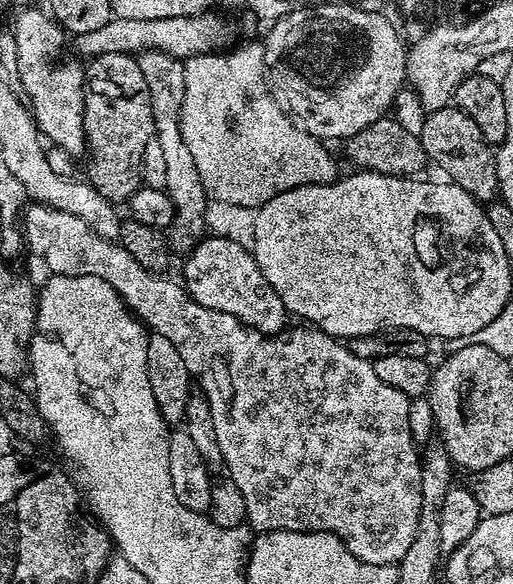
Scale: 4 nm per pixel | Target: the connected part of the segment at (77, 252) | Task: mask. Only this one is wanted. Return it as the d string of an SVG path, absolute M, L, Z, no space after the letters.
M31 202L29 206L25 208L24 214L20 219L20 226L22 229L22 234L24 236L25 246L28 248L28 251L31 251L38 259L46 259L47 272L56 274L56 275L71 275L72 277L80 277L81 275L87 275L88 277L100 277L104 281L108 281L108 285L112 285L112 289L116 289L116 293L121 297L123 303L130 308L131 312L151 332L159 334L161 336L168 337L172 341L173 347L177 348L177 352L180 353L181 360L187 365L190 370L191 376L196 380L197 386L198 383L200 386L200 394L205 397L208 401L208 409L212 409L212 426L216 428L216 442L220 445L220 453L222 454L222 461L224 464L225 474L230 478L231 481L236 485L236 489L240 489L240 493L244 496L244 505L246 506L246 518L248 520L249 526L253 528L255 532L265 533L268 531L327 531L332 533L336 538L341 539L343 545L350 550L354 556L356 556L360 561L364 561L368 565L397 565L400 563L401 559L404 557L405 553L408 551L408 547L412 545L414 534L417 531L418 518L420 517L421 511L421 469L422 464L420 462L420 451L416 446L416 442L413 439L412 433L409 431L408 425L408 407L410 399L406 397L404 393L399 391L399 389L394 389L392 385L385 384L384 381L376 375L376 369L374 368L373 362L364 357L356 357L356 353L350 351L349 346L345 342L339 341L334 338L333 335L324 333L323 331L318 330L317 327L313 325L298 325L291 335L286 335L287 333L279 333L277 335L261 335L260 332L254 331L251 327L246 327L239 321L236 317L232 317L232 313L224 313L223 311L218 311L214 307L205 307L200 305L191 299L190 294L186 292L185 286L181 282L166 279L170 277L163 277L162 275L154 275L151 271L146 271L144 265L140 265L140 261L136 261L132 257L132 253L128 253L128 249L122 247L121 242L106 239L100 233L96 233L96 229L89 227L84 221L80 221L80 217L76 217L72 213L67 211L61 211L60 209L46 207L42 203Z

